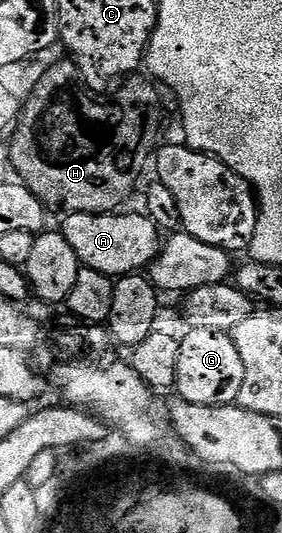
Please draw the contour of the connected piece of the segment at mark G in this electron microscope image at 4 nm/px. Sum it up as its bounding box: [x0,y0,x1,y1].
[175,328,243,406]

